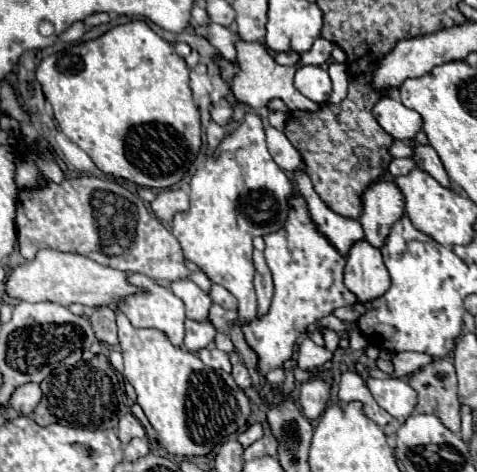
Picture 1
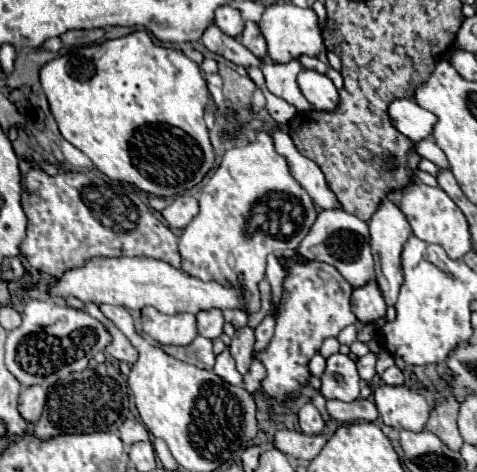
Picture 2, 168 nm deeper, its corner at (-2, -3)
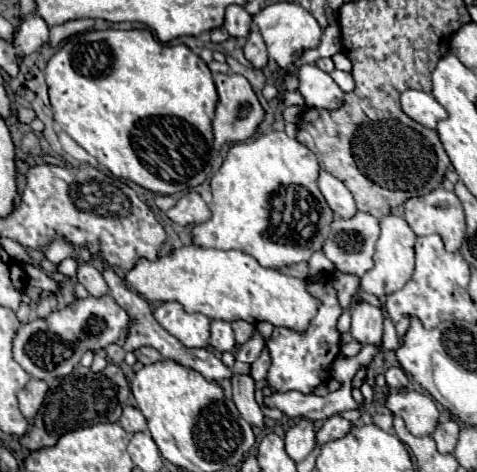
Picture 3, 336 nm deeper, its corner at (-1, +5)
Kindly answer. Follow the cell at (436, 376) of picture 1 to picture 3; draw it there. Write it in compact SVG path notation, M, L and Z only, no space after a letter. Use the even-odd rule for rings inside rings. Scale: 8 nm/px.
M454 420L440 422L438 428L432 434L432 438L434 438L436 446L438 446L438 452L450 454L458 444L458 432L460 432L460 428L458 428L458 424Z

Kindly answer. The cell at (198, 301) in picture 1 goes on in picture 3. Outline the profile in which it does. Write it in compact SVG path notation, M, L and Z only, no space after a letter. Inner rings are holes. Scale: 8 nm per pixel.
M212 320L212 324L210 324L210 344L220 352L234 352L236 342L234 342L232 326L226 324L224 320Z

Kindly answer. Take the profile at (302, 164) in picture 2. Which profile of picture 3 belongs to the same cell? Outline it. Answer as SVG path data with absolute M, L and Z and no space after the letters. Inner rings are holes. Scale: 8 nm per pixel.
M322 172L318 178L318 186L338 218L352 218L358 212L356 202L352 194L348 192L348 188L340 180L336 180L332 174Z

